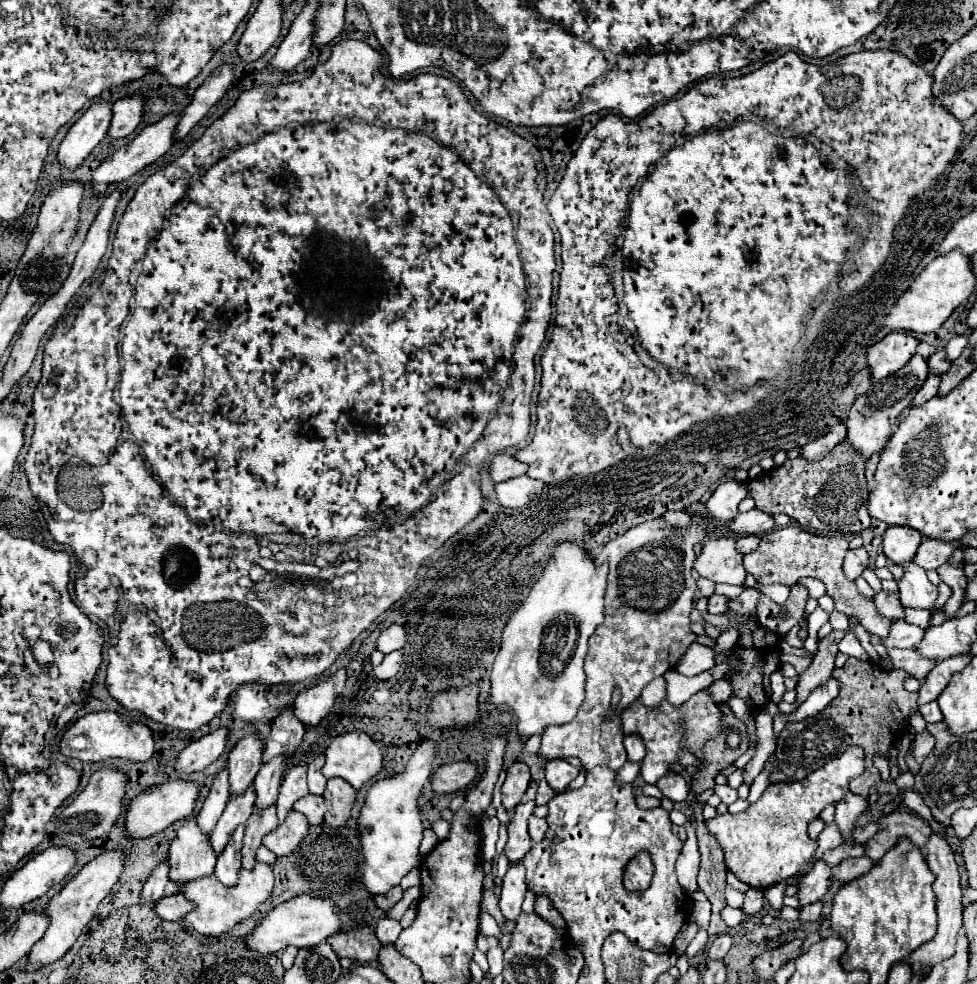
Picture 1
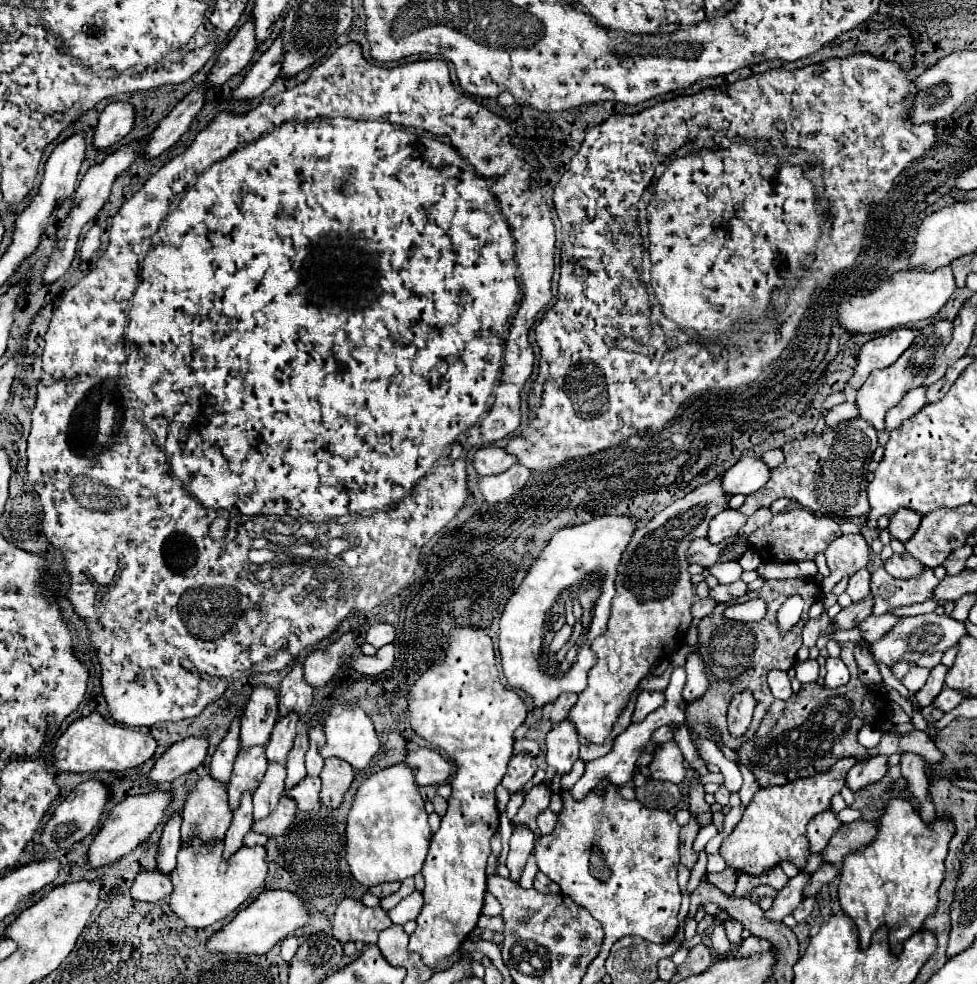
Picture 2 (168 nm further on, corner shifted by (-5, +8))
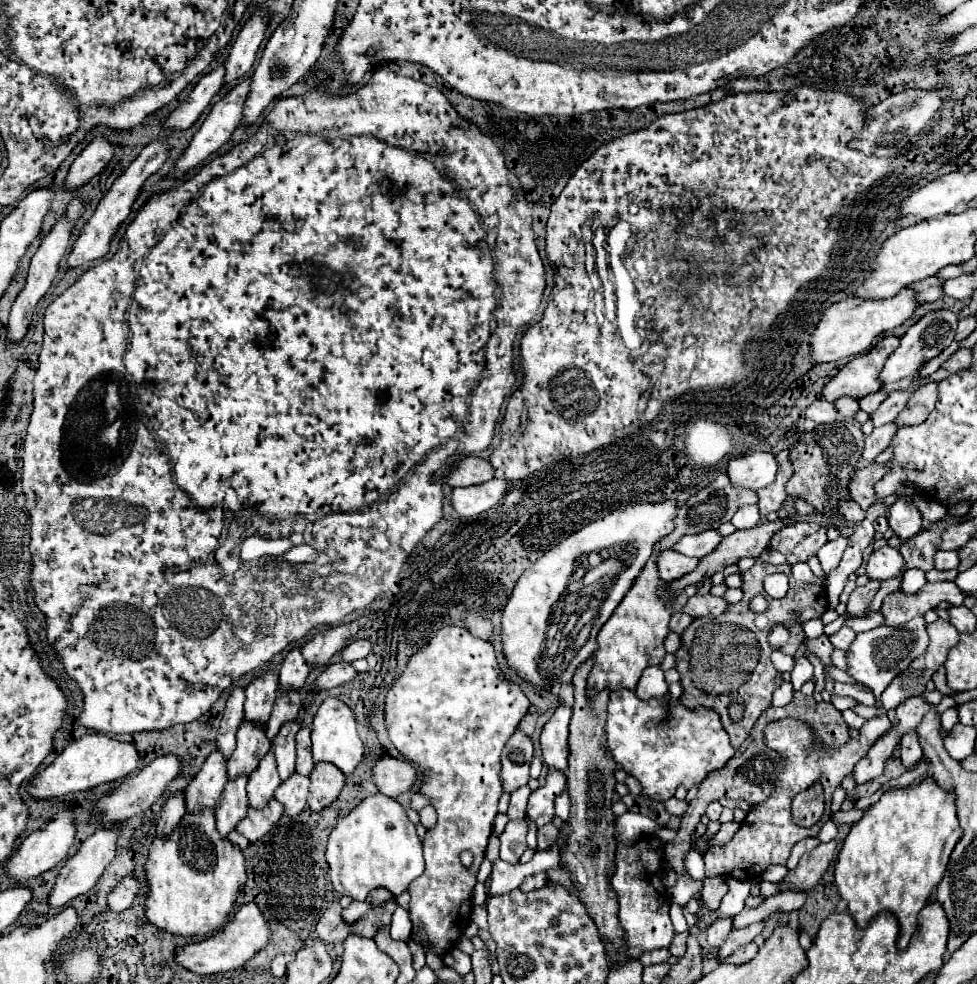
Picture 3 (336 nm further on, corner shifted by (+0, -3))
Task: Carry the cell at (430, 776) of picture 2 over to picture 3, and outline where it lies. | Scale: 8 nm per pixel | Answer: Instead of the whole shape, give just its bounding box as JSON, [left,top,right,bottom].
[371,757,421,797]

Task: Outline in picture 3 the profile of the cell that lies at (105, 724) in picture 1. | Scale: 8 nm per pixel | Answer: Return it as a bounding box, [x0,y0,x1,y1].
[26,733,139,799]

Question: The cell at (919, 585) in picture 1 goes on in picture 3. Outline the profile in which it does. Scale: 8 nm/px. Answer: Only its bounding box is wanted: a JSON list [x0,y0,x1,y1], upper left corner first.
[867,545,903,581]

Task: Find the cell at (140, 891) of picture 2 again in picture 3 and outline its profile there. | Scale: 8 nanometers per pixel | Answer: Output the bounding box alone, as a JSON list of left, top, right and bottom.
[107,875,141,911]

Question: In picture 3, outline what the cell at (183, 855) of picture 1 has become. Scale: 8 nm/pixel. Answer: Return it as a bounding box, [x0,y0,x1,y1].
[185,751,227,811]

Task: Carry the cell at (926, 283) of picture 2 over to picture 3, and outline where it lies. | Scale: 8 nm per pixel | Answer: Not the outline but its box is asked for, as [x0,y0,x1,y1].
[809,289,919,365]

